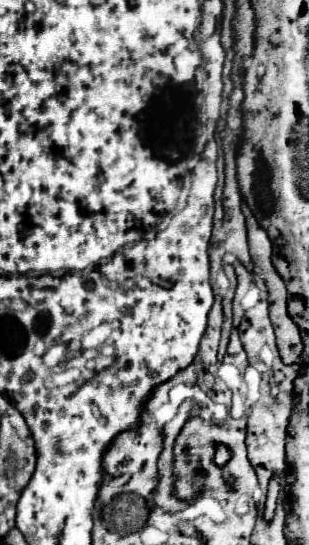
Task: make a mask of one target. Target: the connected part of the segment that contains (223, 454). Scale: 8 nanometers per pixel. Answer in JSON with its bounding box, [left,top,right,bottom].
[213,444,231,468]

